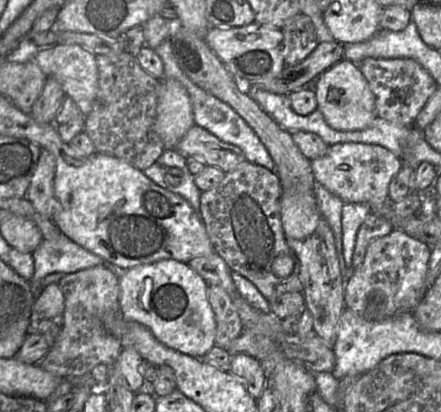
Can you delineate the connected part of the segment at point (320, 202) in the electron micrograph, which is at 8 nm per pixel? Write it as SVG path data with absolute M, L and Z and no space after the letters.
M314 182L314 194L321 215L330 226L336 246L339 267L344 280L344 285L351 277L354 269L348 269L345 265L342 253L342 207L344 202L335 194L327 190L319 182Z

